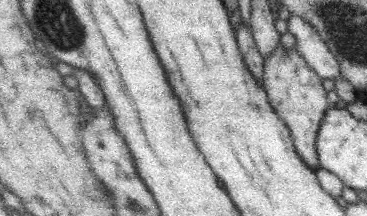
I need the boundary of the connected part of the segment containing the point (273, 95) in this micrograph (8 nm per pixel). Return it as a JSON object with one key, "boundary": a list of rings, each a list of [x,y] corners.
{"boundary":[[[280,43],[263,60],[264,71],[261,85],[265,89],[271,109],[285,123],[299,158],[308,168],[319,169],[315,140],[319,124],[321,124],[325,112],[331,107],[325,97],[326,90],[321,86],[321,77],[307,66],[294,48],[287,50]]]}

